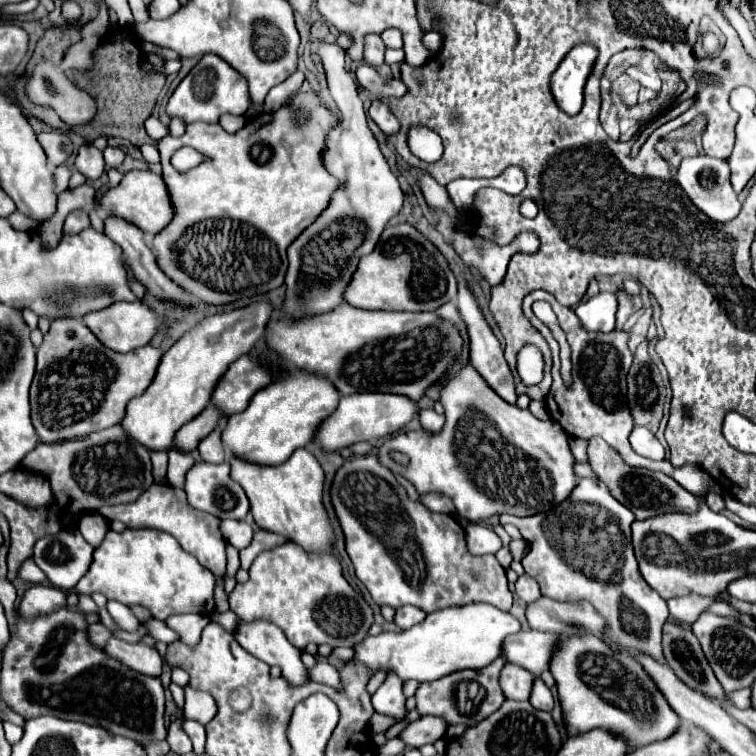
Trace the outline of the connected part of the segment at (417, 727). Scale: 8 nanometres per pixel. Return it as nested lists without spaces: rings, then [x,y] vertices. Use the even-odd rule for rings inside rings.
[[[421,716],[417,722],[411,722],[403,732],[401,732],[401,740],[407,746],[413,748],[421,748],[423,744],[433,744],[435,740],[443,738],[447,732],[447,720],[439,718],[439,716]]]

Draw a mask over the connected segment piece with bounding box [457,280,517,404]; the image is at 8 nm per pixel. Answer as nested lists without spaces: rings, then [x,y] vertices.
[[[459,280],[459,304],[457,304],[465,324],[467,324],[467,330],[469,330],[469,340],[471,340],[471,364],[473,368],[483,376],[483,380],[509,404],[515,404],[517,402],[517,392],[515,392],[515,382],[513,382],[513,374],[507,366],[507,360],[503,358],[503,348],[499,344],[499,340],[495,338],[495,334],[491,332],[479,304],[477,304],[477,298],[475,294],[471,292],[471,288],[467,286],[467,280]]]

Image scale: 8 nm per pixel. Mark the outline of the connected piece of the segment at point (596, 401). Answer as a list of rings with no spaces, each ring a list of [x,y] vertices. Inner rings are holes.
[[[537,290],[537,292],[529,294],[523,300],[523,314],[527,316],[527,320],[533,326],[539,326],[539,320],[531,312],[533,300],[547,300],[551,304],[553,312],[559,318],[561,328],[567,334],[567,342],[571,346],[571,362],[573,362],[571,376],[573,376],[573,384],[565,386],[565,382],[561,380],[561,374],[559,374],[559,346],[553,340],[551,332],[547,332],[551,354],[553,354],[553,370],[551,370],[553,372],[553,386],[551,386],[551,392],[545,398],[545,404],[547,404],[547,410],[551,414],[551,418],[555,422],[559,422],[569,436],[583,438],[583,440],[589,440],[593,436],[601,436],[611,448],[615,448],[621,454],[621,458],[629,466],[663,472],[663,474],[671,476],[673,480],[677,480],[683,488],[687,488],[689,492],[695,492],[695,494],[697,492],[709,492],[709,490],[719,492],[721,488],[713,482],[713,478],[707,472],[699,470],[699,466],[685,464],[681,468],[675,468],[669,460],[653,462],[653,460],[643,458],[637,452],[633,452],[633,448],[629,444],[629,434],[631,434],[631,428],[633,428],[633,418],[631,418],[631,412],[627,408],[627,390],[625,390],[627,388],[625,378],[627,378],[627,372],[629,372],[631,362],[633,362],[633,354],[631,354],[629,346],[627,346],[629,332],[623,332],[623,330],[613,330],[609,334],[589,332],[589,330],[583,328],[583,324],[579,322],[579,318],[575,316],[575,312],[571,308],[561,306],[549,292],[543,292],[543,290]]]

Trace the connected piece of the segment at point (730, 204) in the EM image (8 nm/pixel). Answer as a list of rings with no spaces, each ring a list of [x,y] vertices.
[[[705,154],[685,158],[681,162],[679,170],[677,170],[677,184],[683,188],[683,192],[689,196],[689,200],[713,222],[725,224],[725,222],[733,220],[741,210],[737,194],[735,194],[735,190],[731,188],[731,182],[729,182],[727,160],[711,158],[711,156],[705,156]]]

